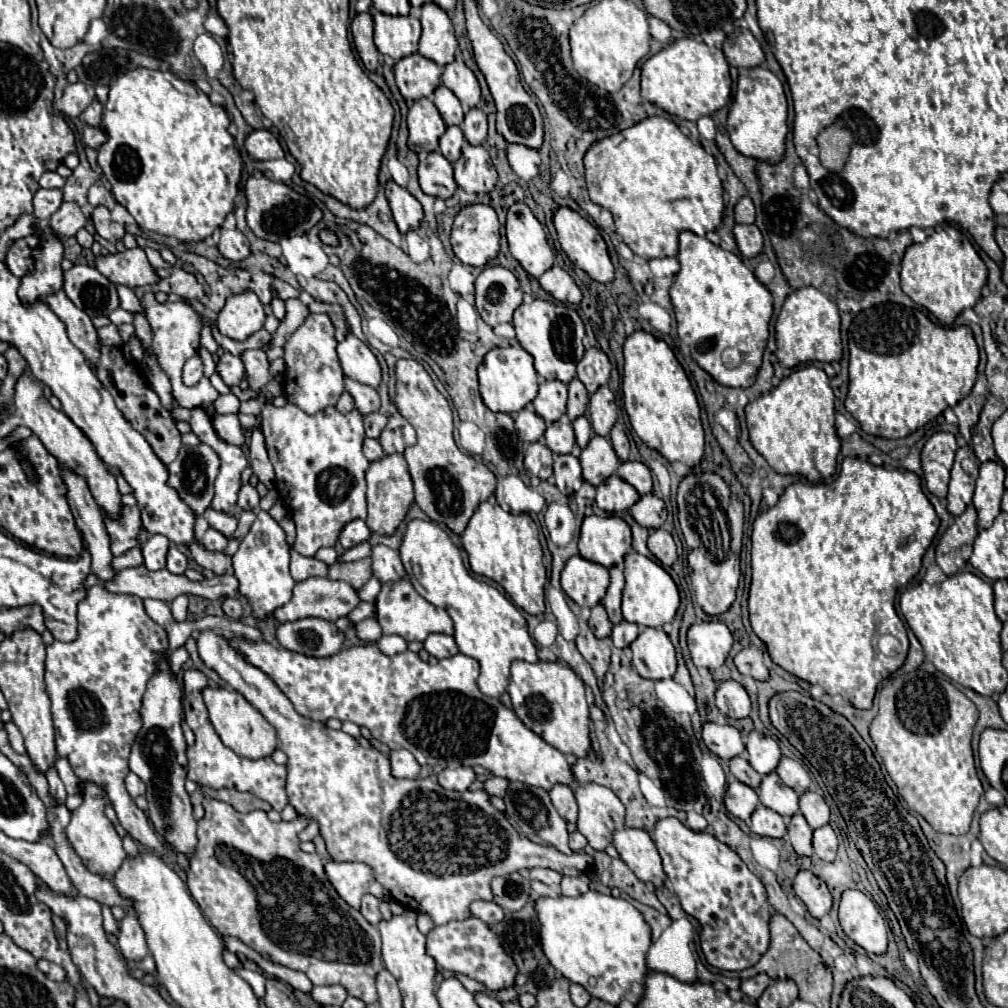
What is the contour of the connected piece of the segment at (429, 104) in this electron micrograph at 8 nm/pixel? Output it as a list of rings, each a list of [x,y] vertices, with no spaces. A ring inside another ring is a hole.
[[[430,98],[414,100],[408,110],[408,146],[418,154],[438,150],[438,138],[444,134],[446,124]]]

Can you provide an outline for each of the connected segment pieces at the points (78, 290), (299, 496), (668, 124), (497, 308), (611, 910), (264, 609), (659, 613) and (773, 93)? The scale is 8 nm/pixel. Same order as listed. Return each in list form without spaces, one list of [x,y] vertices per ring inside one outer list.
[[[76,264],[64,272],[64,292],[90,318],[108,316],[120,306],[116,284],[88,264]]]
[[[266,404],[262,410],[262,430],[266,436],[270,462],[276,470],[276,490],[280,498],[290,506],[292,520],[296,524],[294,550],[302,556],[312,558],[320,548],[336,544],[340,536],[340,528],[344,528],[348,520],[366,518],[366,478],[364,476],[370,462],[362,454],[362,444],[366,440],[364,416],[356,412],[356,408],[348,414],[342,414],[336,410],[336,406],[328,406],[310,416],[294,404],[286,404],[284,408]]]
[[[650,116],[638,124],[634,124],[632,128],[626,128],[610,138],[604,138],[596,144],[592,144],[584,156],[584,168],[586,168],[586,182],[588,182],[588,192],[590,192],[590,198],[592,202],[608,208],[614,216],[614,222],[616,222],[616,232],[622,236],[622,240],[630,246],[630,250],[636,254],[636,256],[642,256],[646,260],[652,260],[652,258],[666,258],[666,256],[676,256],[678,254],[678,236],[682,230],[690,230],[698,236],[706,236],[706,232],[712,232],[720,226],[722,222],[722,214],[724,214],[724,188],[722,188],[722,180],[718,176],[718,170],[716,170],[716,160],[694,140],[690,140],[688,136],[684,136],[680,132],[680,128],[672,122],[672,120],[666,120],[666,118],[660,118],[660,116]]]
[[[486,266],[476,280],[476,308],[490,326],[512,322],[512,314],[522,304],[522,296],[518,278],[502,266]]]
[[[590,890],[578,898],[538,898],[536,912],[542,926],[544,954],[556,972],[560,972],[570,982],[580,984],[584,990],[588,990],[592,998],[604,1000],[612,1006],[618,1006],[622,998],[630,1000],[632,1004],[638,1004],[642,1000],[644,982],[650,974],[650,968],[646,966],[646,954],[652,944],[652,928],[630,902]]]
[[[264,510],[258,512],[250,532],[244,536],[238,552],[232,556],[234,576],[238,578],[240,596],[248,600],[250,610],[258,618],[270,616],[276,608],[284,606],[292,598],[292,588],[296,580],[290,574],[290,546],[280,524]]]
[[[630,552],[624,558],[624,576],[626,576],[626,586],[622,592],[622,616],[626,622],[658,628],[674,620],[676,610],[680,606],[678,588],[670,578],[670,574],[658,562],[638,552]]]
[[[752,68],[740,72],[738,90],[732,100],[732,108],[728,114],[726,130],[734,148],[754,160],[766,164],[778,164],[784,160],[786,134],[788,134],[788,100],[784,94],[782,82],[766,68]]]

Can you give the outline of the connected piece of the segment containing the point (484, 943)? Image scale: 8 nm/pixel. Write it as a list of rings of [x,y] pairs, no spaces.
[[[476,916],[452,920],[446,926],[432,928],[426,936],[426,954],[436,960],[440,970],[464,974],[494,992],[502,988],[512,988],[518,976],[516,960],[506,952],[500,936],[496,936],[496,932]]]

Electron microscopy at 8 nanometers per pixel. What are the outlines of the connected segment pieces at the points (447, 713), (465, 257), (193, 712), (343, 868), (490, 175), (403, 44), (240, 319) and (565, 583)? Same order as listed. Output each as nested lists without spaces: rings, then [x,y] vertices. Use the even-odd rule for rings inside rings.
[[[226,636],[228,644],[252,666],[268,674],[276,686],[288,696],[294,710],[310,720],[326,722],[330,718],[338,718],[342,722],[350,720],[358,726],[364,726],[372,732],[376,740],[386,744],[390,750],[406,748],[414,754],[420,764],[430,766],[448,766],[450,760],[460,762],[462,766],[484,766],[496,776],[518,780],[528,786],[538,786],[544,790],[552,790],[556,784],[572,786],[576,776],[572,772],[572,764],[566,756],[554,746],[546,744],[538,734],[528,730],[512,710],[504,708],[496,698],[488,698],[478,690],[476,678],[480,672],[480,664],[474,658],[464,654],[456,654],[436,664],[424,662],[416,652],[406,650],[396,656],[384,654],[376,644],[346,648],[334,656],[312,658],[298,652],[290,652],[286,648],[276,648],[268,642],[248,640],[244,636]]]
[[[464,206],[452,226],[454,254],[468,266],[484,266],[500,250],[500,222],[492,206]]]
[[[190,668],[184,672],[184,696],[182,696],[182,706],[184,706],[184,718],[188,722],[188,726],[192,728],[192,732],[196,734],[196,742],[192,748],[186,750],[188,756],[188,778],[200,786],[210,786],[210,788],[236,788],[236,790],[244,790],[244,792],[252,792],[254,796],[270,802],[270,806],[278,812],[282,812],[282,808],[286,806],[288,798],[286,798],[286,766],[276,764],[270,756],[266,758],[240,758],[236,752],[232,752],[228,746],[222,744],[222,740],[218,738],[218,734],[214,732],[210,720],[208,720],[208,712],[202,700],[202,690],[210,684],[210,680]]]
[[[328,860],[324,870],[336,892],[354,908],[360,908],[360,898],[364,894],[372,894],[376,898],[388,896],[388,890],[376,880],[376,876],[372,876],[372,868],[364,862]]]
[[[464,142],[460,158],[454,162],[454,180],[468,194],[490,192],[496,186],[498,176],[488,150]]]
[[[372,10],[372,18],[374,42],[384,56],[400,60],[418,50],[420,20],[416,16],[384,16],[384,12]]]
[[[244,292],[228,298],[226,306],[218,314],[218,330],[222,336],[236,342],[244,342],[256,330],[264,326],[264,306],[254,292]]]
[[[580,554],[572,556],[562,570],[562,590],[578,604],[592,608],[600,604],[610,584],[608,570],[596,562],[584,560]]]

